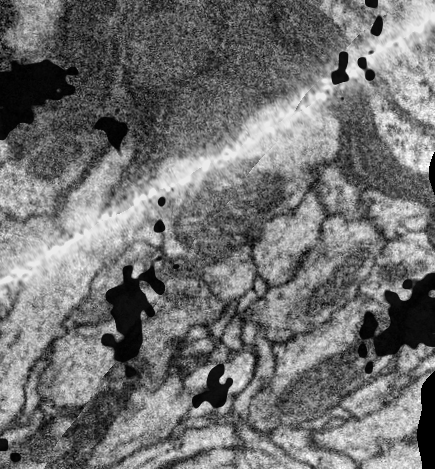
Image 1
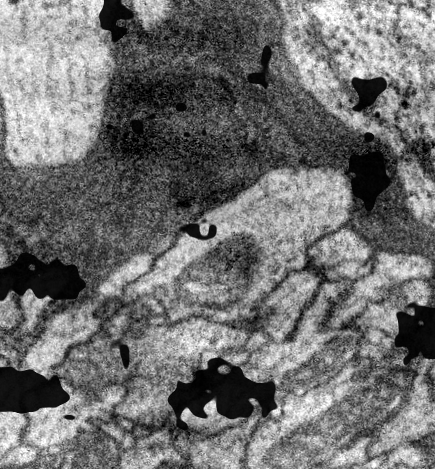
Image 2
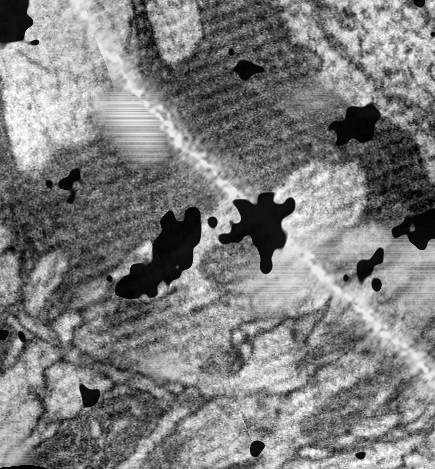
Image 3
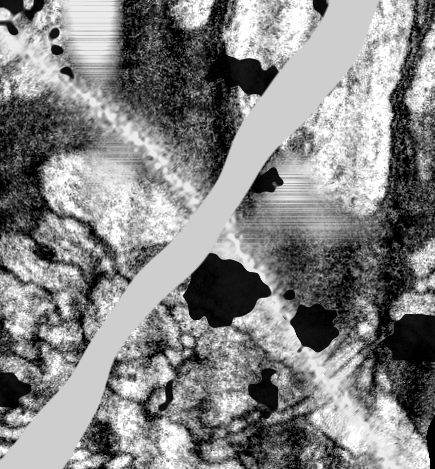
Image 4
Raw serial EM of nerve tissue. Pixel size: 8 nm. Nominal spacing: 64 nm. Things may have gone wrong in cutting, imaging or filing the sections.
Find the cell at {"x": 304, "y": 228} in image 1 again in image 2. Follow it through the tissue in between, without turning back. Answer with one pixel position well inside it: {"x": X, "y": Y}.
{"x": 279, "y": 311}

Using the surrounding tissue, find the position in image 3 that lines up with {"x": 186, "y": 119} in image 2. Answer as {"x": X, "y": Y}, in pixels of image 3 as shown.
{"x": 211, "y": 115}

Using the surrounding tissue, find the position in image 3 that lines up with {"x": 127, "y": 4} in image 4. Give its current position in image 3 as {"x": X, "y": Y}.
{"x": 246, "y": 52}

